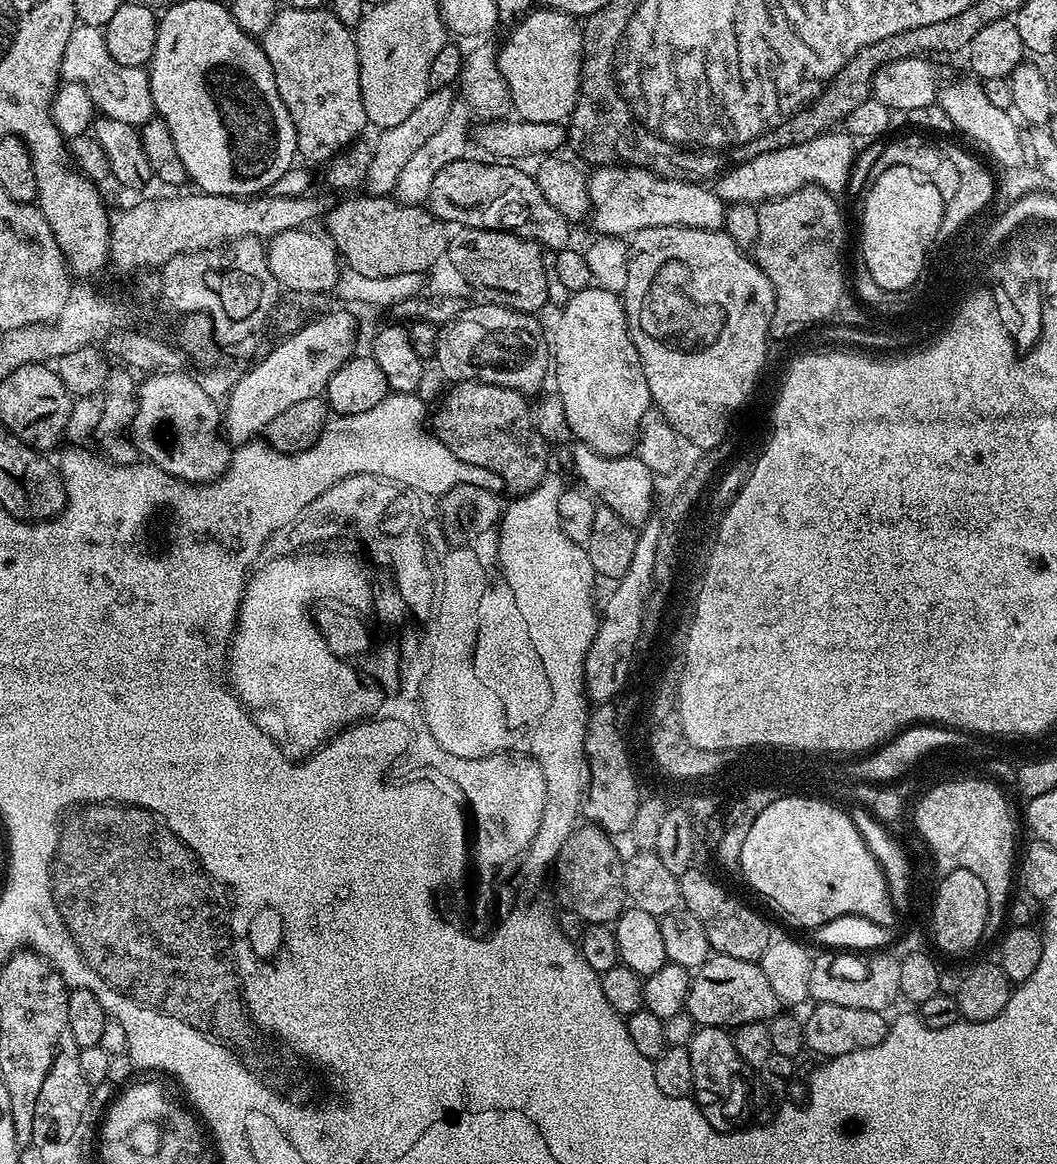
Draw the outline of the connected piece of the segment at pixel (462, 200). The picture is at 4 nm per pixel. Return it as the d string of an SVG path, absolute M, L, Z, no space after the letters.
M465 158L458 162L450 162L438 170L438 178L430 186L426 201L429 212L438 220L443 220L452 226L464 226L469 223L472 211L476 208L475 227L495 228L503 225L516 226L520 220L520 212L528 220L520 224L519 231L531 234L541 245L548 246L551 240L567 234L570 224L564 216L556 212L554 206L546 202L542 190L536 185L535 175L523 172L512 162L492 162L496 164L483 164L480 160Z

